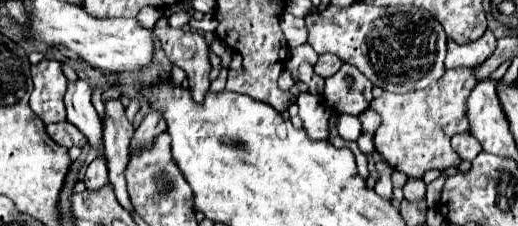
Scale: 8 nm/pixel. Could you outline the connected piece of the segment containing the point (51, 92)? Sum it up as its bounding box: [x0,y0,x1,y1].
[29,58,67,122]

